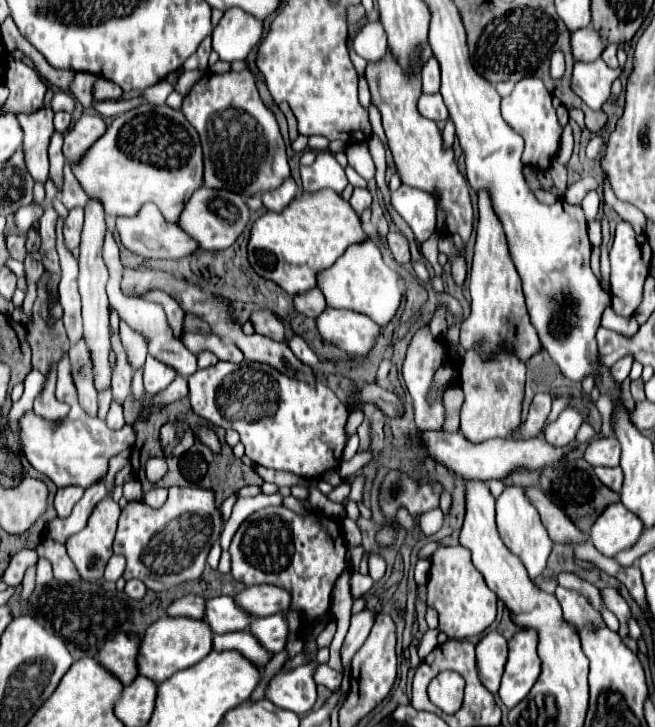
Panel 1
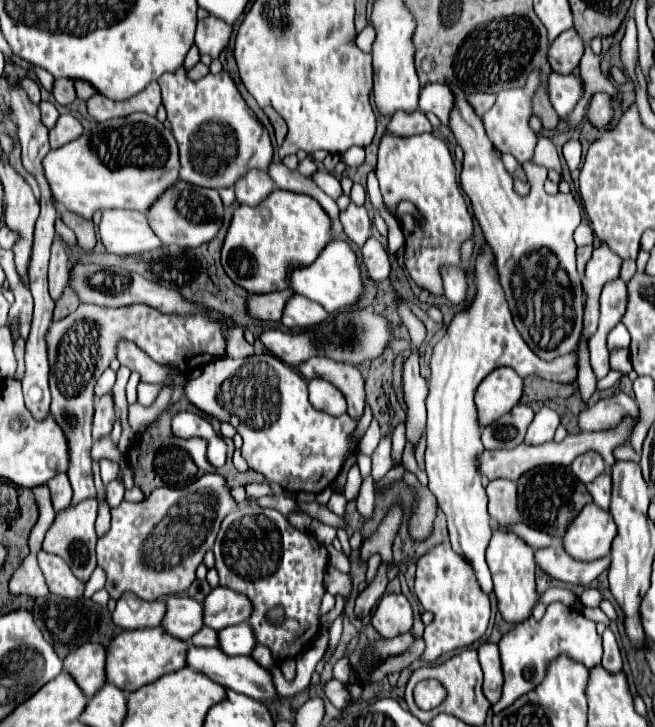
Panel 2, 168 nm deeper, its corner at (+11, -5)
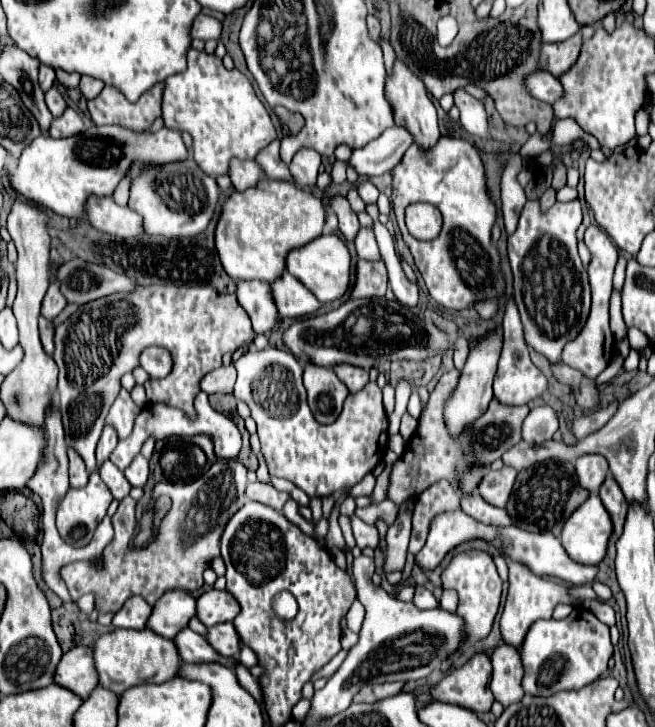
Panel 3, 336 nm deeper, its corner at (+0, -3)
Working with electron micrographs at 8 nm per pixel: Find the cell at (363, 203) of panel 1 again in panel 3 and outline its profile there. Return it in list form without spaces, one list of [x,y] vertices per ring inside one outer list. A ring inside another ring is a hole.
[[[361,228],[359,234],[357,234],[357,238],[355,238],[355,248],[357,248],[357,256],[363,258],[363,260],[369,260],[369,262],[381,260],[381,254],[379,254],[373,230]]]

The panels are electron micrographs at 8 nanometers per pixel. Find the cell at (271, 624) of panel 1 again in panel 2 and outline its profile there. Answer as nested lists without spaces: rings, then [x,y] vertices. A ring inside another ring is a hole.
[[[248,622],[244,624],[236,624],[232,628],[224,628],[220,630],[220,648],[226,654],[244,654],[250,656],[252,650],[256,648],[256,638],[254,638],[254,630]]]

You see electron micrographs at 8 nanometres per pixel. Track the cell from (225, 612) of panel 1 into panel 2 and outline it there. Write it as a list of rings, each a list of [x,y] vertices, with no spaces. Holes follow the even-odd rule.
[[[170,596],[166,598],[168,612],[164,616],[164,628],[180,638],[180,640],[190,640],[200,628],[204,628],[204,606],[196,602],[194,598],[176,598]]]

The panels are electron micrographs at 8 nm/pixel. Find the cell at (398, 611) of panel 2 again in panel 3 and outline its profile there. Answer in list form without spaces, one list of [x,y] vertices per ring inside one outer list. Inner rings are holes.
[[[417,586],[415,588],[415,606],[421,606],[421,610],[427,610],[427,608],[437,608],[439,606],[439,600],[433,596],[431,590],[423,588],[423,586]]]

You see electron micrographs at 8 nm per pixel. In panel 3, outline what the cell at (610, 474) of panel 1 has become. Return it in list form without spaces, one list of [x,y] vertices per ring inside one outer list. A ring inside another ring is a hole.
[[[611,474],[607,476],[607,480],[603,482],[601,486],[601,492],[599,492],[599,498],[605,506],[605,510],[609,512],[611,516],[611,522],[613,522],[613,536],[619,538],[621,532],[623,532],[623,524],[625,524],[625,516],[627,516],[627,500],[623,496],[623,492],[619,490],[619,484],[615,482],[615,478],[611,478]]]

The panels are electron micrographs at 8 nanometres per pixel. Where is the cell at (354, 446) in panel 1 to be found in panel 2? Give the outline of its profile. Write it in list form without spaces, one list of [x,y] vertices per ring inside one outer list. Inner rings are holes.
[[[310,380],[308,394],[314,408],[320,408],[332,416],[342,416],[346,412],[346,398],[344,394],[330,382],[324,380]]]

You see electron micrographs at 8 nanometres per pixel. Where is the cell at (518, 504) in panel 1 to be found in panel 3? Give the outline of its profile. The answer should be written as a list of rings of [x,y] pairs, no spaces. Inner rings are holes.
[[[505,558],[505,560],[509,564],[509,592],[507,592],[505,608],[501,614],[501,634],[503,634],[505,644],[509,644],[513,648],[521,648],[531,624],[537,622],[539,618],[551,618],[553,608],[561,602],[571,604],[571,598],[567,586],[555,584],[555,582],[545,580],[541,576],[535,576],[527,570],[527,566],[511,562],[509,558]]]

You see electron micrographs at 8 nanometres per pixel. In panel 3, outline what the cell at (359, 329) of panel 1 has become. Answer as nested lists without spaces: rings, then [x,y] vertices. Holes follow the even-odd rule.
[[[287,270],[269,286],[271,286],[273,302],[283,318],[307,316],[321,306],[321,302]]]

